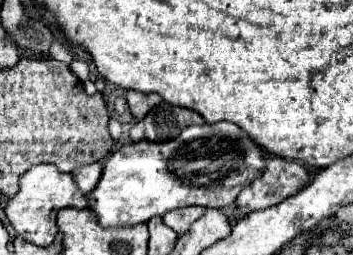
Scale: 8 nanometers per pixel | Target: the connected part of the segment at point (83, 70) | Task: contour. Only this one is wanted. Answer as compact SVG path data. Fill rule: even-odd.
M78 58L78 60L74 60L72 64L70 64L70 68L72 68L72 72L84 82L84 80L88 80L88 74L90 74L90 66L88 66L88 62L84 60L84 58Z

